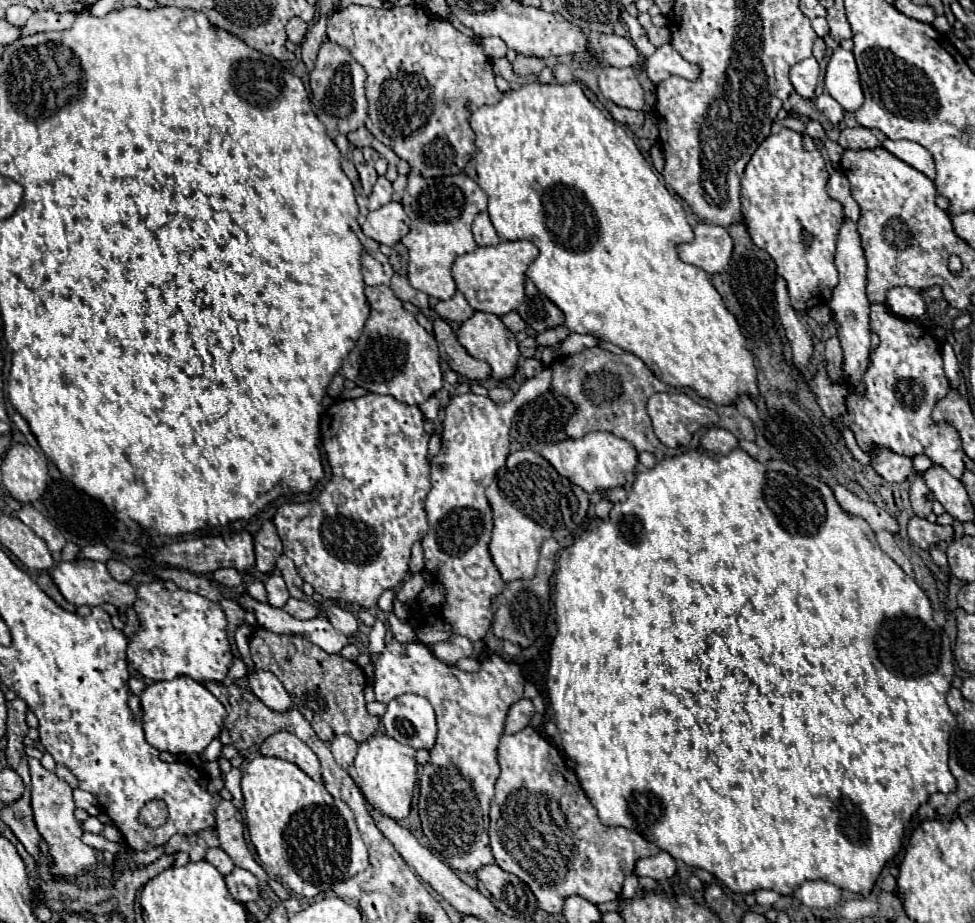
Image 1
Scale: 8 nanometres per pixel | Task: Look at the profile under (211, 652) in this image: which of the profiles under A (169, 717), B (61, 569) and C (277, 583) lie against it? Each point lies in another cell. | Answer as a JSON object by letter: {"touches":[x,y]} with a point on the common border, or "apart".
{"A":{"touches":[179,675]},"B":{"touches":[135,598]},"C":"apart"}

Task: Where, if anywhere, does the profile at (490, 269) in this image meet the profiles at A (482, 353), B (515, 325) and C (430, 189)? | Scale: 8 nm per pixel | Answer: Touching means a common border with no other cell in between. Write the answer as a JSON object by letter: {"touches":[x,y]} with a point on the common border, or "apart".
{"A":{"touches":[488,312]},"B":{"touches":[509,312]},"C":{"touches":[453,264]}}

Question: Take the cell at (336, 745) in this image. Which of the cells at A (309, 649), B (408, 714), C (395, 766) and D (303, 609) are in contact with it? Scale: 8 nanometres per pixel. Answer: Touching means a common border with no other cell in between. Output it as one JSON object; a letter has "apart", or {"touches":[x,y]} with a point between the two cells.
{"A":{"touches":[345,733]},"B":"apart","C":{"touches":[355,755]},"D":"apart"}

